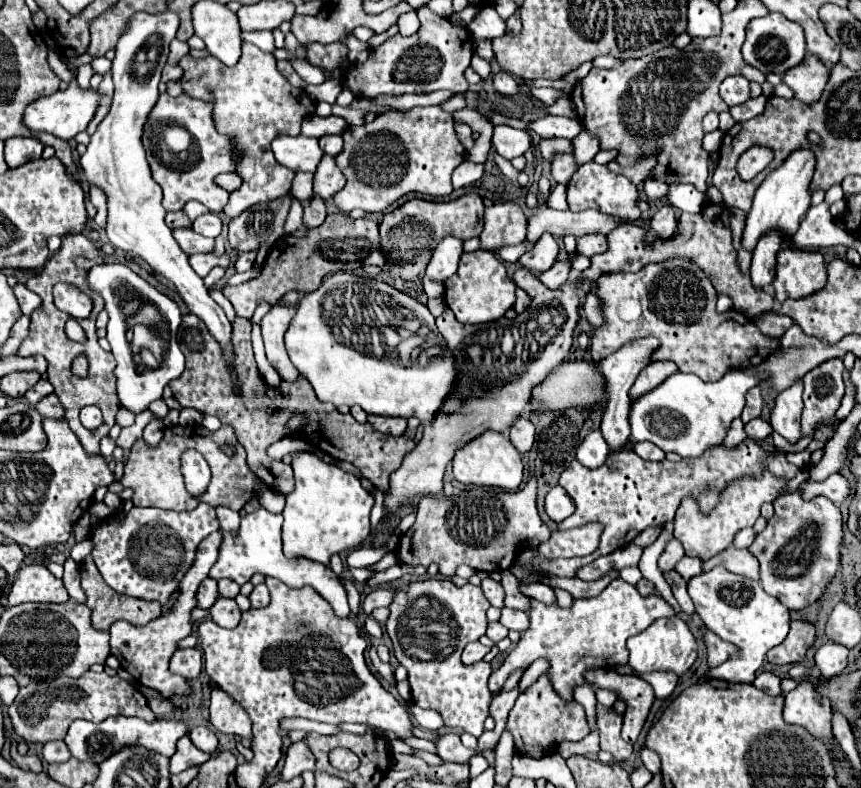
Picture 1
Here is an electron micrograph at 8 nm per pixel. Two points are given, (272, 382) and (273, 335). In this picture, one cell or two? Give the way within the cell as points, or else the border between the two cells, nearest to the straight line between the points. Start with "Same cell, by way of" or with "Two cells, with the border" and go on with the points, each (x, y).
Two cells, with the border (259, 324), (262, 328), (266, 357), (268, 357), (270, 365), (278, 371), (282, 380)

